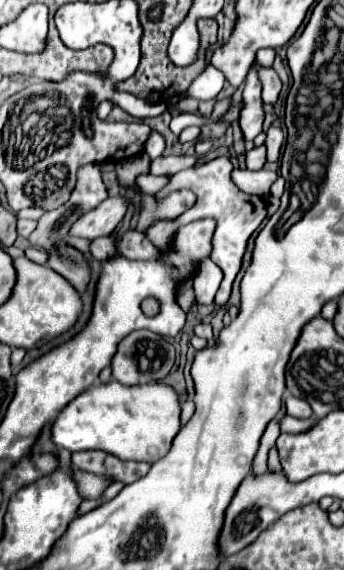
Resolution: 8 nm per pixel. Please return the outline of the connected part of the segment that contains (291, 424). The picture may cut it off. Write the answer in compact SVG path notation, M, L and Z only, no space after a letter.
M283 416L283 418L281 418L281 432L297 434L297 432L309 430L313 424L315 424L315 418L309 418L309 420L297 420L297 418L293 418L293 416Z

